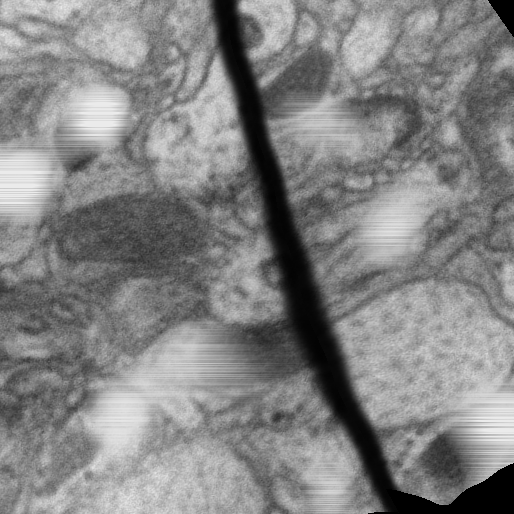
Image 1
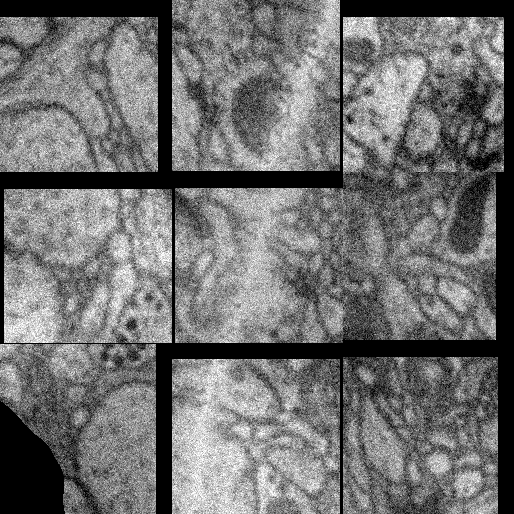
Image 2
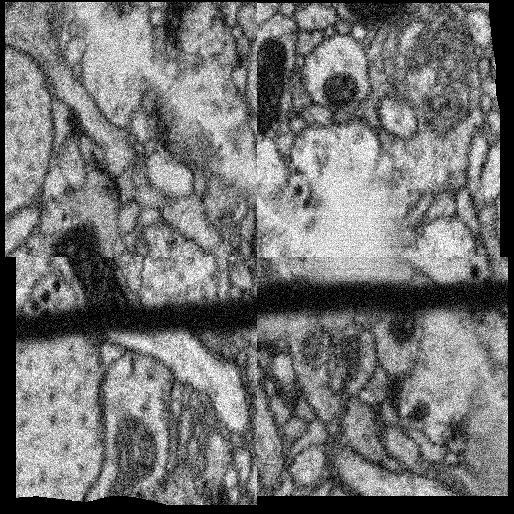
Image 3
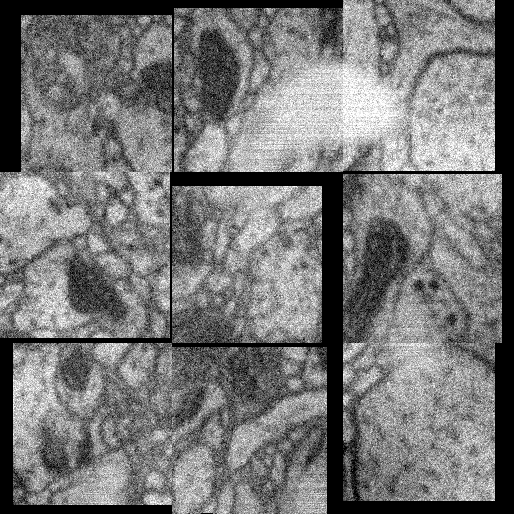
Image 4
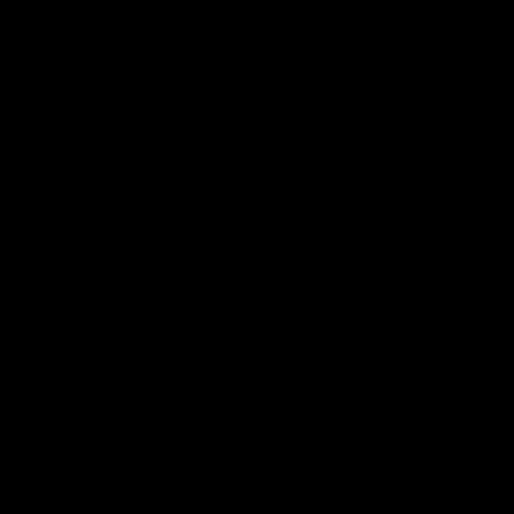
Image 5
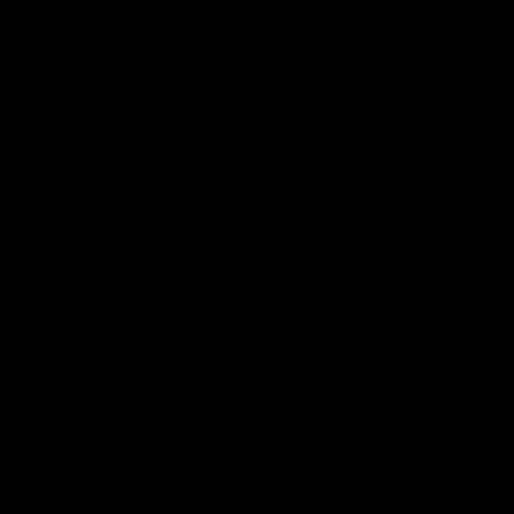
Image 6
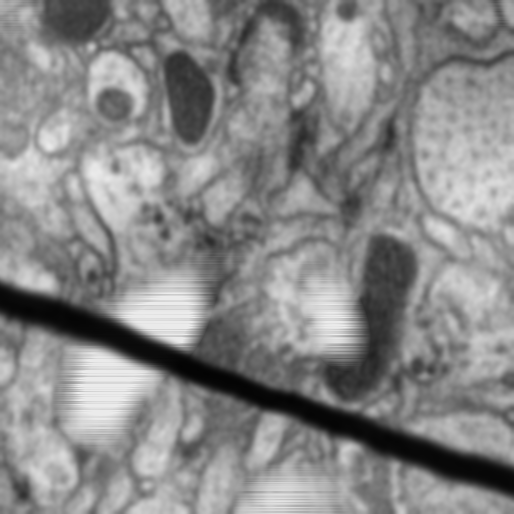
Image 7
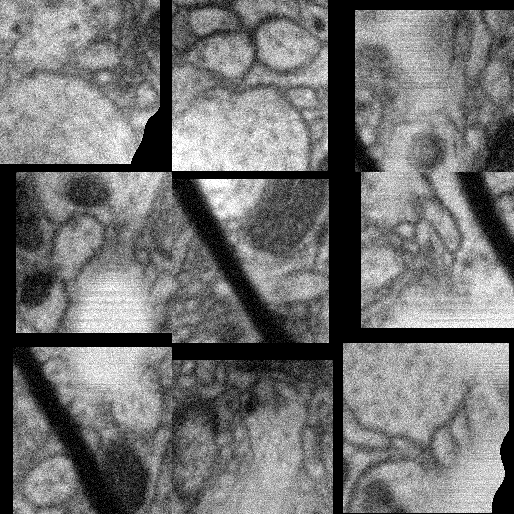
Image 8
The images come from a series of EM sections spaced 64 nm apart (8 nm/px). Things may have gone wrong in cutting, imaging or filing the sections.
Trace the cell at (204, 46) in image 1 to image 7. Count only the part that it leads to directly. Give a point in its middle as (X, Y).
(88, 228)

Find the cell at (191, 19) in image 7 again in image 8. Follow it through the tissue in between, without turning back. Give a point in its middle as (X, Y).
(138, 406)

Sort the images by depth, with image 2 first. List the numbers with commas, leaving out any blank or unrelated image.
2, 4, 3, 7, 1, 8

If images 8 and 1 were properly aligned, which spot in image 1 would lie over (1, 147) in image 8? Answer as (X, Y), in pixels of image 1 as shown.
(164, 478)

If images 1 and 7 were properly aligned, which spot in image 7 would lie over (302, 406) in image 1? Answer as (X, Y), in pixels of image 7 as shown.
(435, 345)

